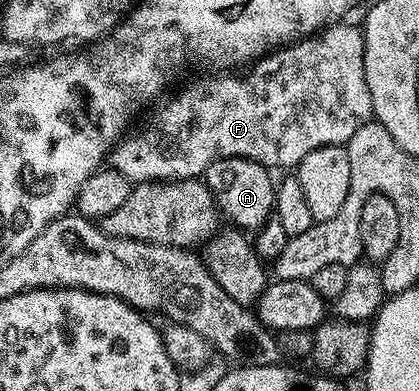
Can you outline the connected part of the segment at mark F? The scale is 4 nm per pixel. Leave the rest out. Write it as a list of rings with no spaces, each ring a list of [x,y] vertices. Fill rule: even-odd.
[[[334,22],[312,38],[298,40],[260,57],[252,65],[253,72],[246,76],[222,75],[225,76],[222,80],[211,81],[194,100],[189,92],[171,97],[158,112],[146,118],[142,128],[134,127],[114,144],[111,167],[133,184],[149,184],[153,180],[200,177],[212,160],[224,156],[242,156],[270,170],[293,170],[311,150],[332,144],[348,145],[355,130],[373,116],[373,107],[363,66],[365,33],[358,25],[356,28],[345,23]]]

